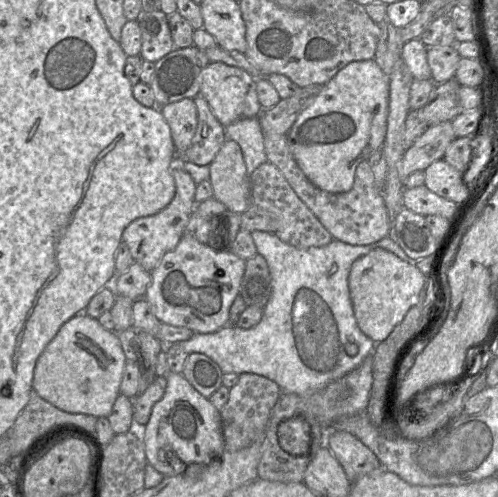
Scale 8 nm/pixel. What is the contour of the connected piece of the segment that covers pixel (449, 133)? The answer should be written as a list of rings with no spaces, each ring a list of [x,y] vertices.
[[[451,121],[429,125],[413,145],[406,149],[402,160],[399,162],[399,177],[403,184],[413,172],[417,170],[425,171],[425,169],[434,161],[443,159],[447,147],[455,138],[456,135]]]

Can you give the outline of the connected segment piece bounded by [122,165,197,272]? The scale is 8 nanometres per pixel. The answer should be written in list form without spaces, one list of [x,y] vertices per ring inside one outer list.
[[[175,165],[171,169],[171,175],[176,186],[173,200],[157,214],[132,221],[122,233],[122,243],[128,246],[134,262],[140,264],[148,272],[159,264],[167,252],[176,248],[196,206],[194,196],[197,184],[190,174]]]

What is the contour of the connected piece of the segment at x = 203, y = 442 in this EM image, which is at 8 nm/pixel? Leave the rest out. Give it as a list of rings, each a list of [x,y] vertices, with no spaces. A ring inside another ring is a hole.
[[[169,370],[164,377],[167,379],[166,390],[163,397],[152,408],[149,421],[144,429],[143,442],[147,462],[164,477],[170,477],[183,473],[192,463],[210,464],[213,459],[220,459],[225,450],[225,443],[220,411],[209,399],[194,389],[181,373]]]

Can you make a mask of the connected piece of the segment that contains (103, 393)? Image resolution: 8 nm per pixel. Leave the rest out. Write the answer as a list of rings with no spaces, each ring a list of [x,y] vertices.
[[[80,313],[60,328],[38,358],[32,388],[65,412],[108,417],[119,395],[126,362],[116,332],[106,330],[98,319]]]

